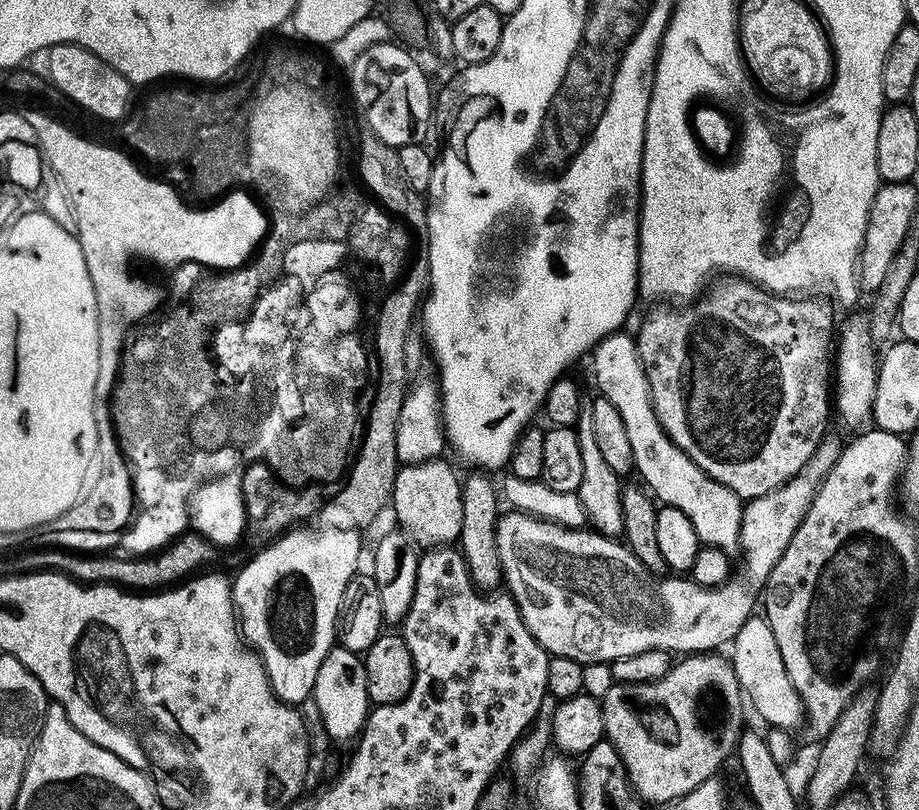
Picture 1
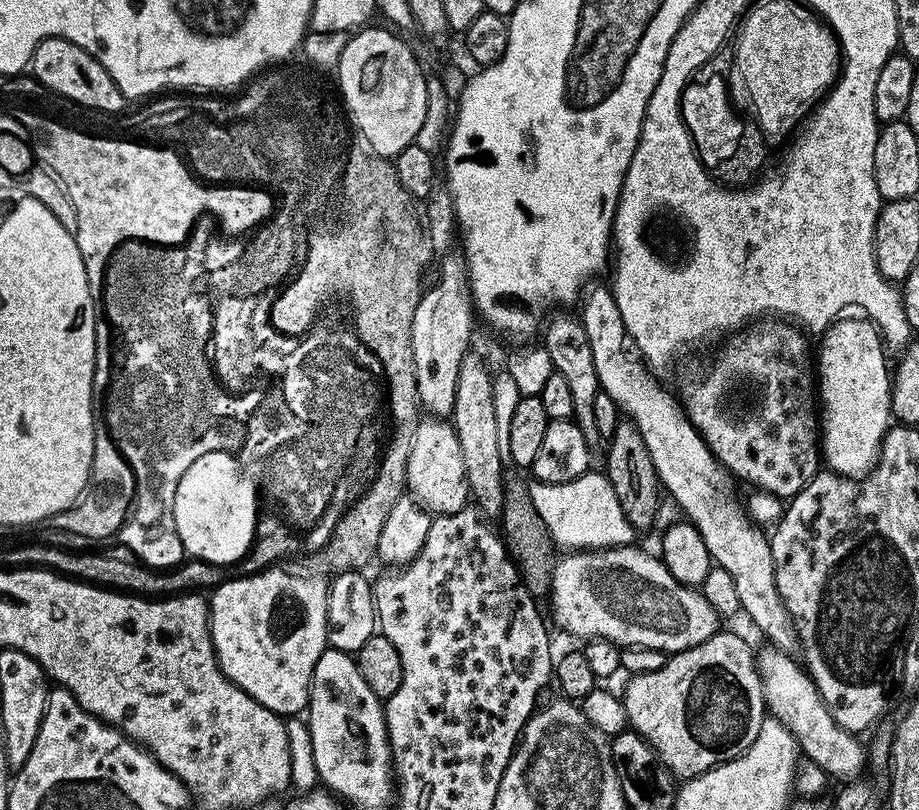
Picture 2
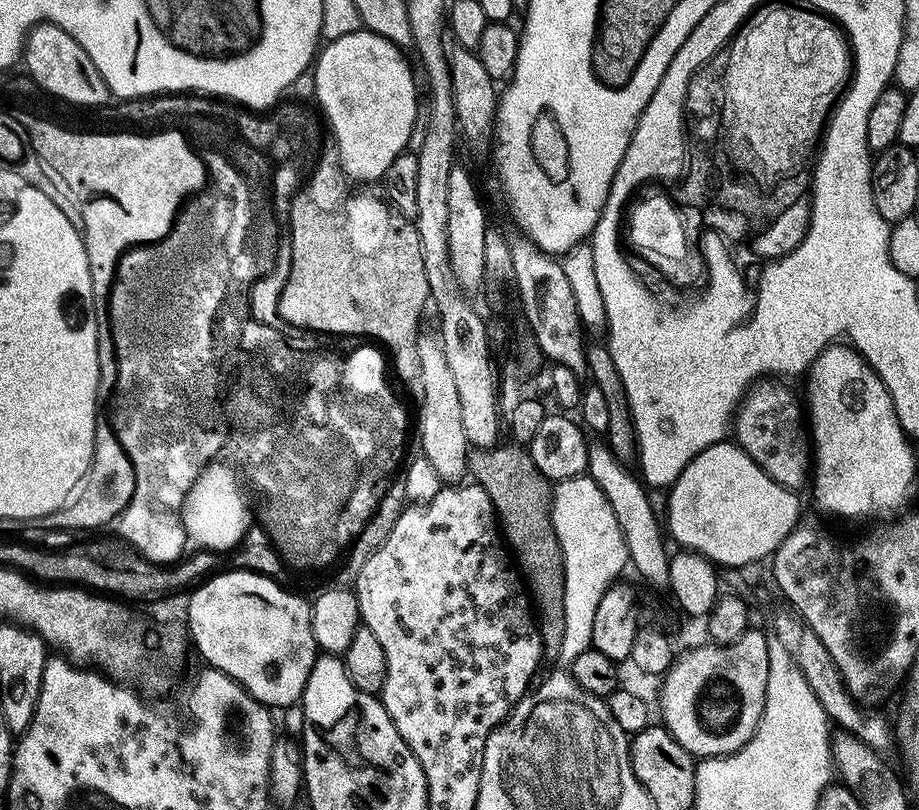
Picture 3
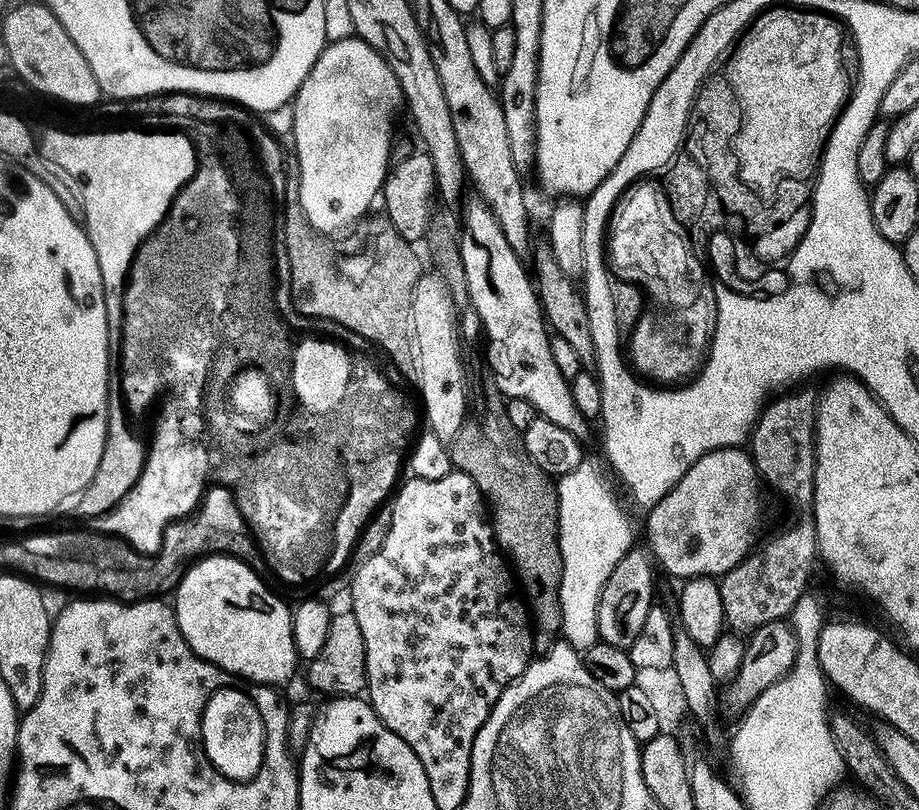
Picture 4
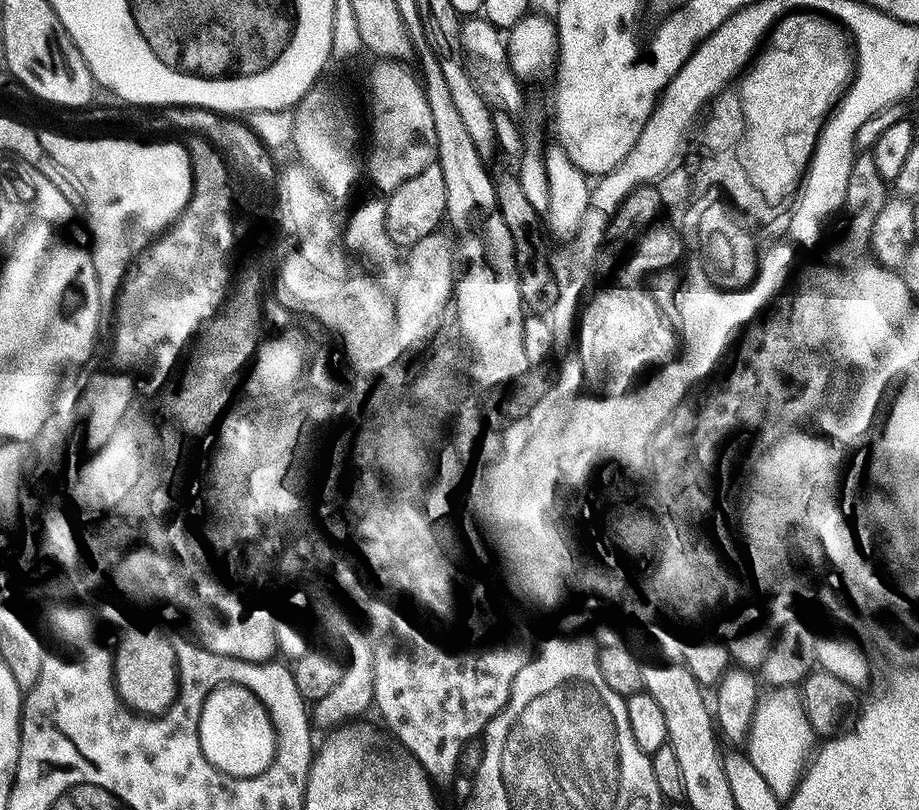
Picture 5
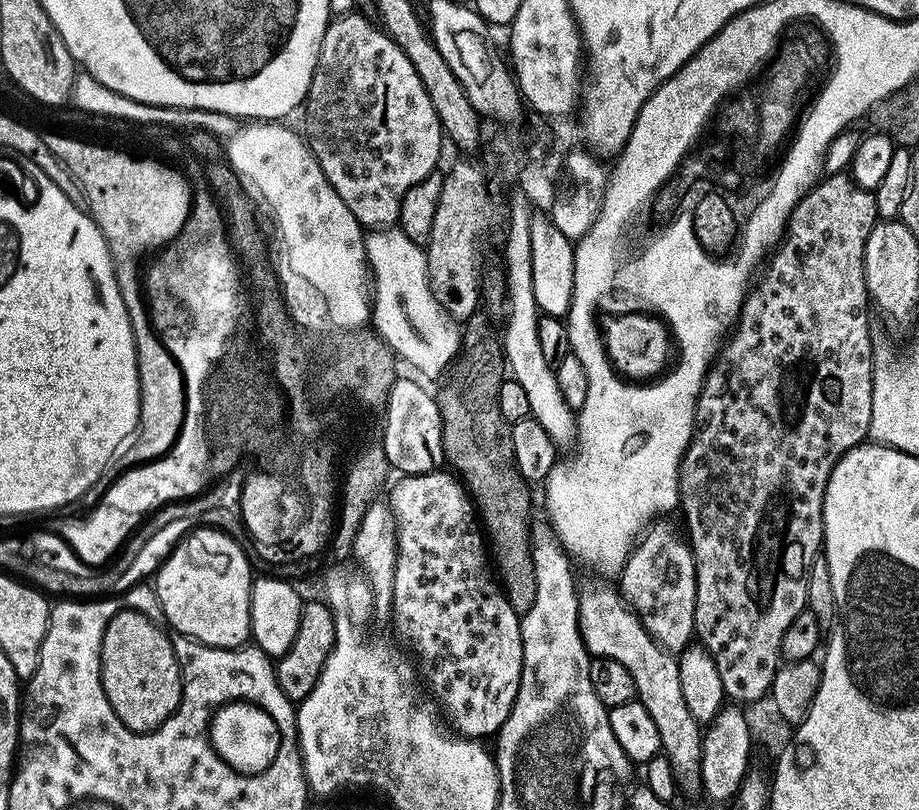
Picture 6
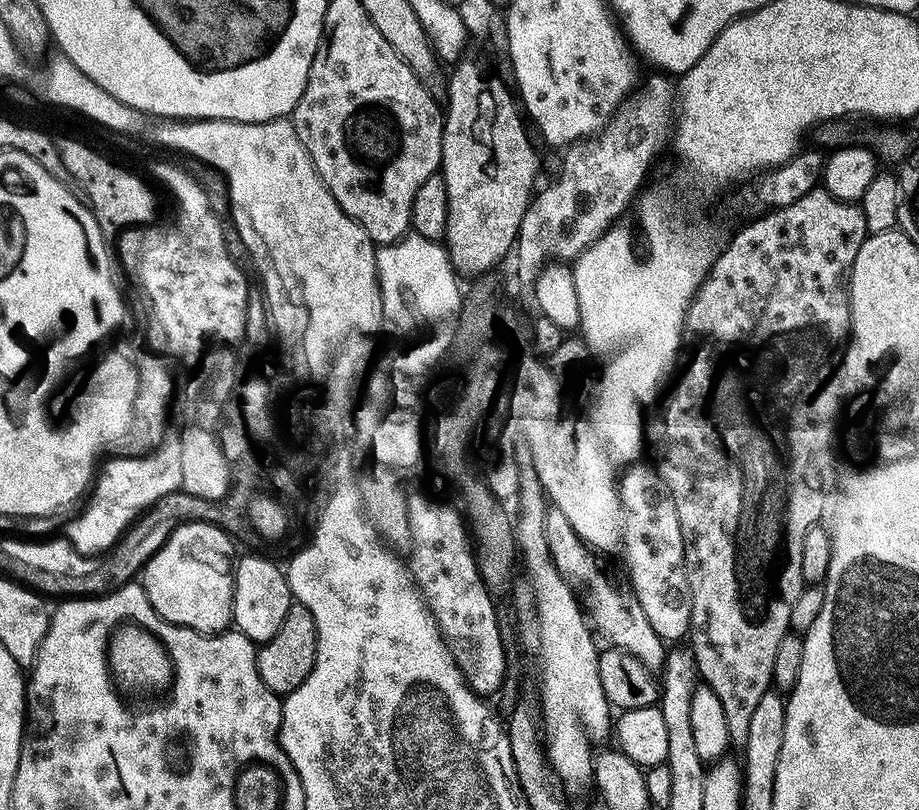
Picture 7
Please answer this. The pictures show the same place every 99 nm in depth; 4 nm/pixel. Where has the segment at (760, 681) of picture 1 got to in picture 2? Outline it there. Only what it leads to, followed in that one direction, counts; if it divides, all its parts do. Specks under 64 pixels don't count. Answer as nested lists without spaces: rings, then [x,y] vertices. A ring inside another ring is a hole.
[[[764,646],[764,649],[759,649],[756,668],[760,671],[767,711],[775,719],[784,721],[807,761],[818,765],[831,779],[838,778],[840,782],[857,779],[867,765],[867,753],[863,743],[860,744],[853,733],[842,730],[838,722],[834,722],[807,671],[797,661],[796,665],[792,658],[781,648]]]

